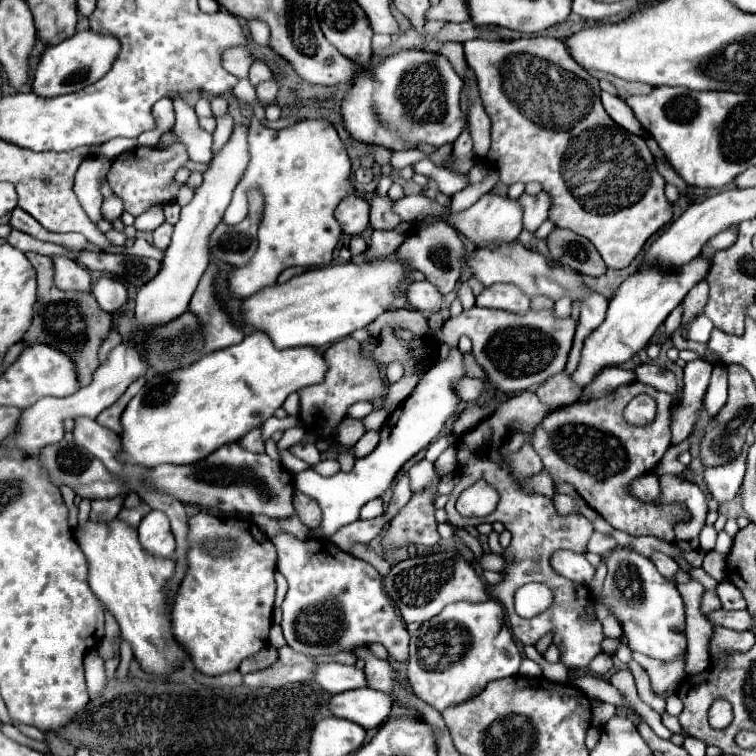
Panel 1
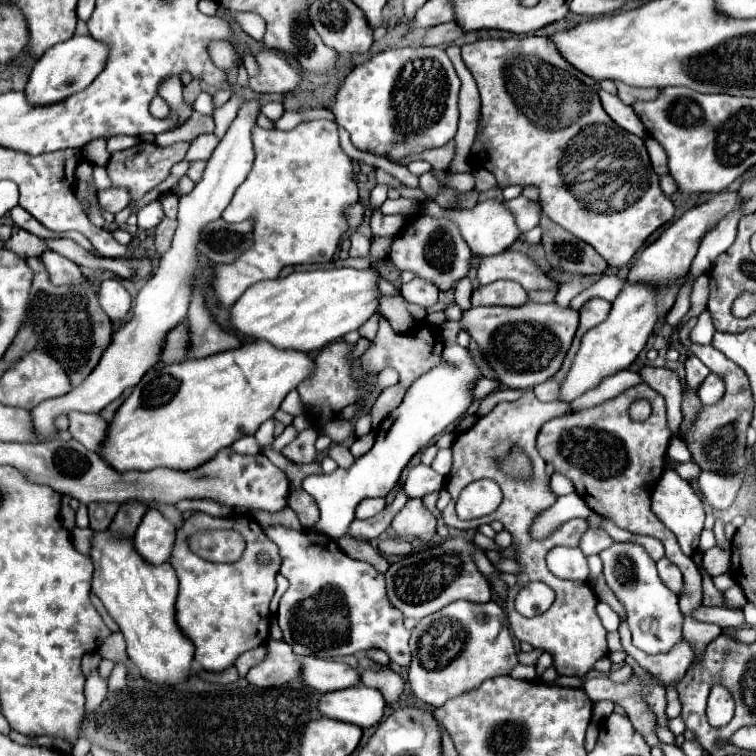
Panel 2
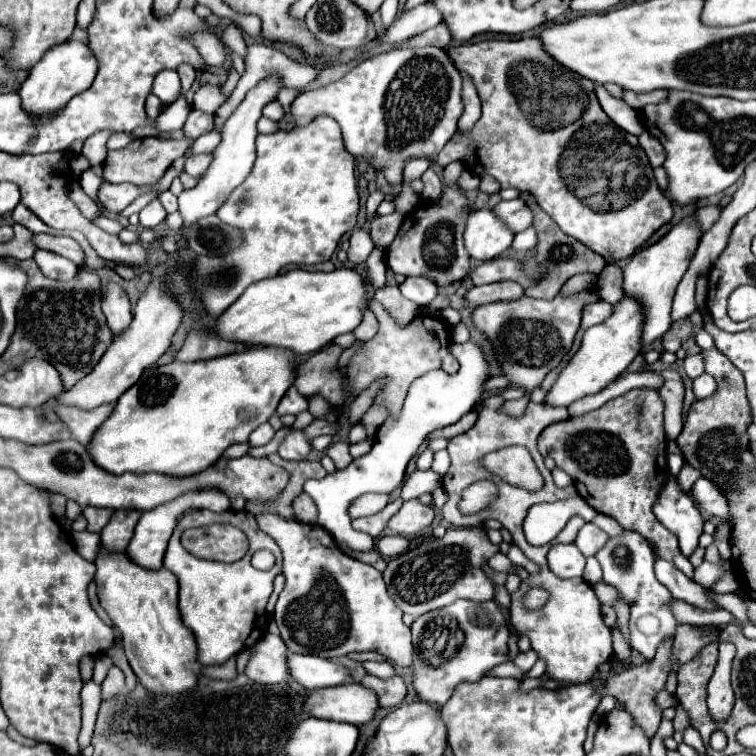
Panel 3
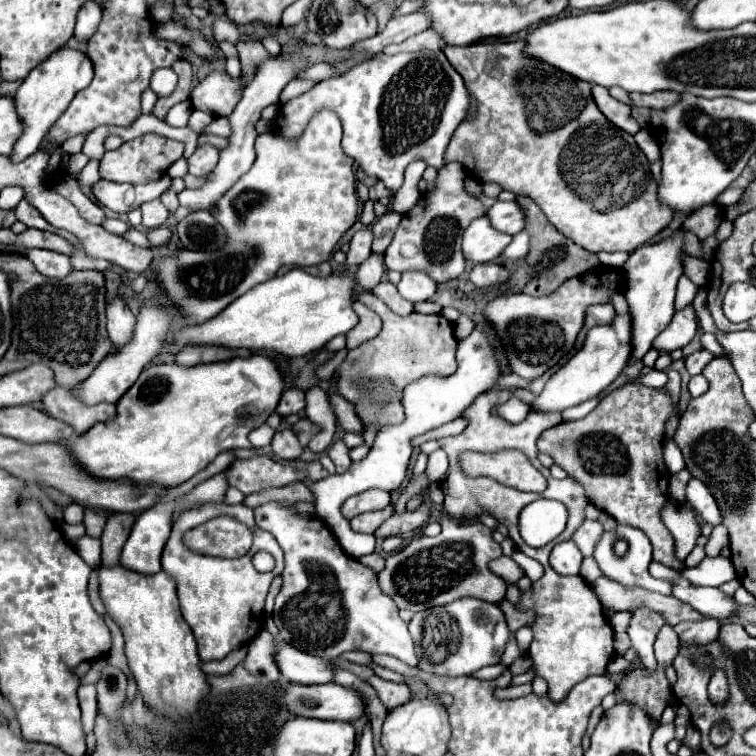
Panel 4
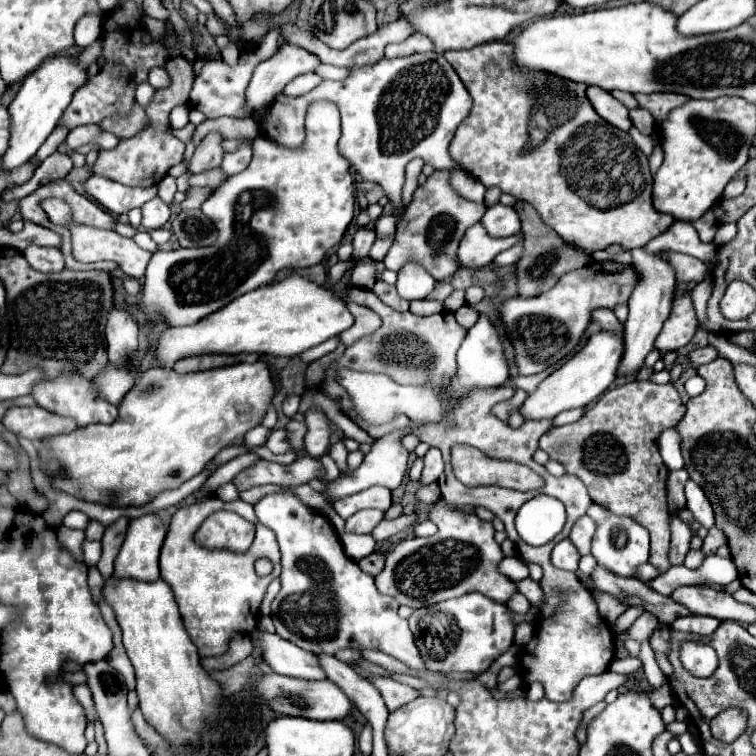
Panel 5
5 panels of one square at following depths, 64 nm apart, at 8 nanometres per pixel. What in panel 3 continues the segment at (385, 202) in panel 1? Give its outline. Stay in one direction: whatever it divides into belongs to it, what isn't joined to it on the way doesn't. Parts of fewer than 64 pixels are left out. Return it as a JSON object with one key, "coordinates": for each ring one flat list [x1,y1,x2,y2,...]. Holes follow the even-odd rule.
{"coordinates":[[394,212,390,216,374,216,370,222,372,224,372,242,380,248,386,248,394,240,402,220,404,220,404,216,398,212]]}

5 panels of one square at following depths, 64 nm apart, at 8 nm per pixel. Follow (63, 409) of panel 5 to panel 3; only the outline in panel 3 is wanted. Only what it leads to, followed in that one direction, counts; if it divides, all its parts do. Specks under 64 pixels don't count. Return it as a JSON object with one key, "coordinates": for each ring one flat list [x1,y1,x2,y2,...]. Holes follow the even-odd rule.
{"coordinates":[[52,398,48,402,54,412,62,418,62,422,70,428,74,440,78,440,80,444,88,444,92,440,92,432,96,432,102,422,112,414,112,404,104,404,100,408,94,410,82,410,82,408,72,408,72,406,58,406,56,398]]}

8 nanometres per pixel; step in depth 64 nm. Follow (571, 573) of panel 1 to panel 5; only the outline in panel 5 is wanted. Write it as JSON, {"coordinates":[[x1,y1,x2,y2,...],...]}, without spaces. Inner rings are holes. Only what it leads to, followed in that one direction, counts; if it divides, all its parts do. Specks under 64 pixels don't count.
{"coordinates":[[566,538,562,542,558,542,552,550,552,564,560,570,568,570,568,572,576,572,578,570,578,560,580,554,576,550,576,546]]}

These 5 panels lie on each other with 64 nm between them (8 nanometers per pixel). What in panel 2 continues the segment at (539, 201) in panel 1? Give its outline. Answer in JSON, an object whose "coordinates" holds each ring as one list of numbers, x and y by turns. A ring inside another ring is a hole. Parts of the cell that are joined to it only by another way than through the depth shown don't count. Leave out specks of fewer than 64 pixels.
{"coordinates":[[518,196,508,202,508,208,512,208,512,212,516,212,516,224,518,224,520,232,528,232,540,224,540,214,542,214,540,202,532,202,526,196]]}

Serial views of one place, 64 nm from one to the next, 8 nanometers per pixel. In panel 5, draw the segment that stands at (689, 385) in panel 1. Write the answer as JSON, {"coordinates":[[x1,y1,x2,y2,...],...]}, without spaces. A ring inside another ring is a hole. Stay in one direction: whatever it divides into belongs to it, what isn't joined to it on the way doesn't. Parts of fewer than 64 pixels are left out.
{"coordinates":[[704,346,704,348,698,348,698,350,692,350,688,354,688,360,690,360,690,366,692,368,698,368,702,364,708,364,712,362,714,358,718,358,718,352,712,348,712,346]]}

